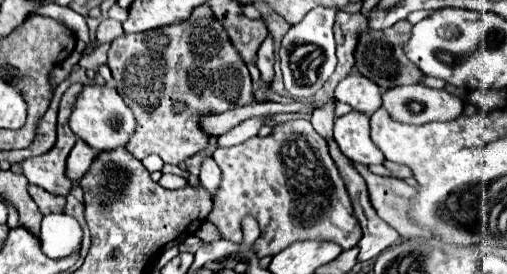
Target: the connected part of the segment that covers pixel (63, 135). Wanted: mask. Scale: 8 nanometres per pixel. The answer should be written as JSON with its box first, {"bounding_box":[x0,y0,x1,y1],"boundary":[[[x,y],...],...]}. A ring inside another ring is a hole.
{"bounding_box":[21,84,81,196],"boundary":[[[81,84],[69,86],[69,90],[61,98],[59,106],[59,120],[57,120],[57,144],[43,156],[29,158],[21,164],[25,178],[31,184],[45,188],[51,194],[67,196],[71,190],[71,180],[65,180],[65,160],[77,140],[69,128],[69,116],[73,112],[75,100],[81,94]]]}

